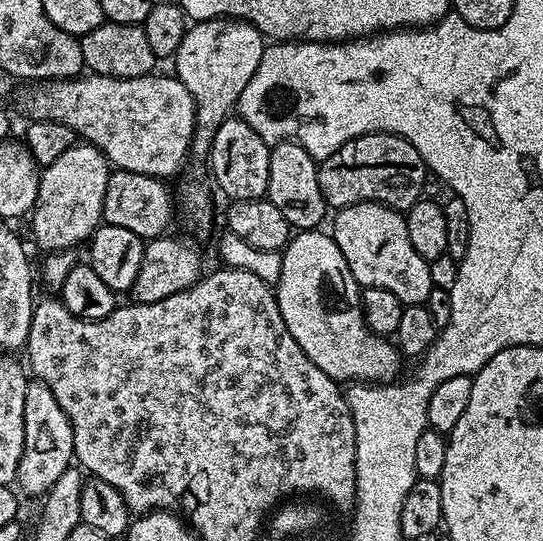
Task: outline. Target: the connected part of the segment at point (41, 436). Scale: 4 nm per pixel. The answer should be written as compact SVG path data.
M33 381L26 386L23 401L23 433L25 434L25 448L23 457L19 461L16 486L29 495L44 496L45 492L63 477L63 473L74 462L73 430L67 413L55 401L55 393L47 389L47 385L40 381Z

